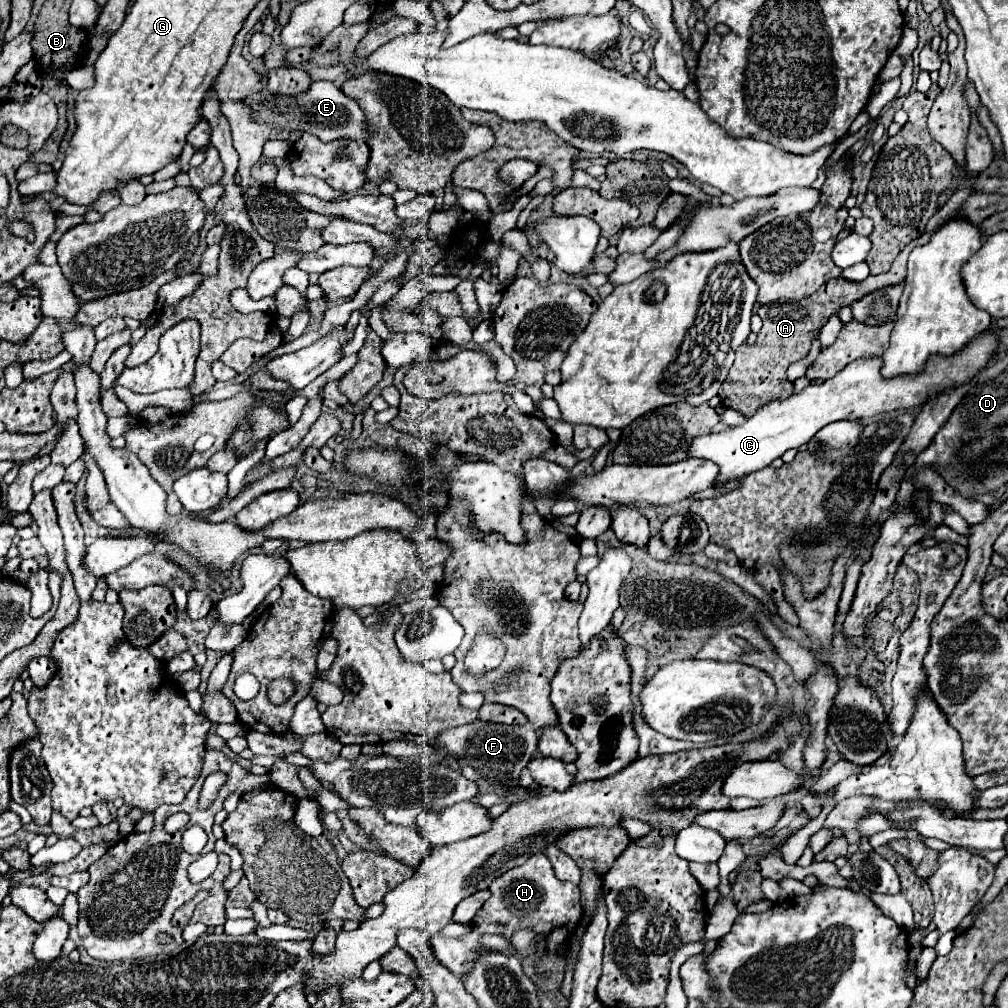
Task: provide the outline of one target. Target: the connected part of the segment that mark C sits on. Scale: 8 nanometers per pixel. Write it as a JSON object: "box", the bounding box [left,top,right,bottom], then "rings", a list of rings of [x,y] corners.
{"box":[687,332,997,486],"rings":[[[983,332],[975,336],[963,350],[955,352],[949,358],[935,356],[929,360],[925,372],[919,376],[899,376],[885,380],[879,374],[881,358],[855,360],[847,368],[843,368],[837,376],[829,378],[821,384],[809,384],[799,394],[791,394],[785,400],[773,400],[749,416],[743,424],[731,426],[717,434],[705,434],[695,438],[687,446],[687,458],[703,458],[711,460],[719,466],[719,474],[713,486],[727,484],[729,480],[747,476],[769,466],[775,458],[781,458],[787,450],[799,448],[807,444],[823,426],[837,420],[859,420],[869,416],[879,416],[891,410],[905,410],[913,406],[925,404],[929,398],[937,396],[941,390],[953,388],[955,384],[963,384],[977,376],[991,360],[991,352],[995,352],[997,336],[991,332]]]}

